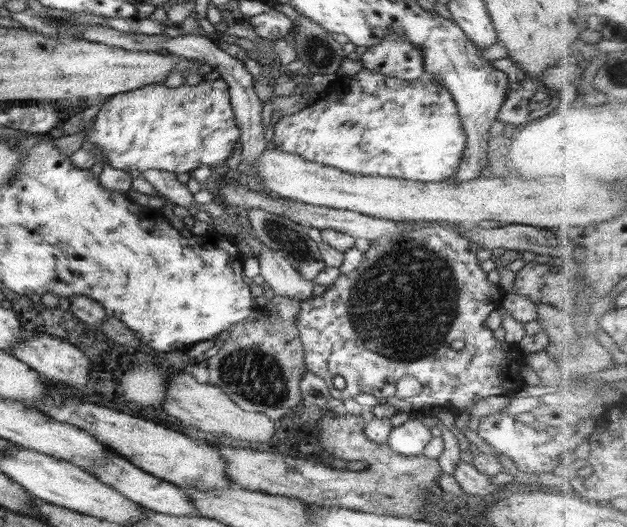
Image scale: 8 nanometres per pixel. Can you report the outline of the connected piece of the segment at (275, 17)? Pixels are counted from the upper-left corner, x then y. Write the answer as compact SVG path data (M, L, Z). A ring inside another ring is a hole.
M275 8L251 16L246 20L248 24L254 27L256 34L266 40L276 41L277 39L285 39L286 34L289 34L293 28L292 20Z

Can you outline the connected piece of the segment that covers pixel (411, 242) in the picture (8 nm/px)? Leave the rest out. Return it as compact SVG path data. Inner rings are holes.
M410 221L412 229L404 231L401 236L393 238L382 237L371 242L370 248L364 253L365 259L360 267L348 274L338 275L332 284L326 287L321 296L312 295L305 301L302 301L296 324L299 330L299 337L304 346L304 362L306 369L315 376L322 378L328 386L332 399L344 401L345 399L354 400L358 394L372 394L376 399L395 396L396 382L405 376L418 378L422 384L422 394L418 398L408 398L406 401L414 405L415 409L422 408L442 408L444 412L460 409L471 409L475 402L480 398L489 396L500 396L503 394L509 397L520 395L524 391L525 383L530 380L520 372L522 368L522 351L515 343L506 343L498 341L494 337L494 332L486 326L486 319L492 310L501 307L504 292L498 285L488 281L487 273L480 267L477 258L478 243L468 239L464 233L456 231L452 223L439 221ZM342 376L346 383L346 388L340 391L334 387L333 378Z

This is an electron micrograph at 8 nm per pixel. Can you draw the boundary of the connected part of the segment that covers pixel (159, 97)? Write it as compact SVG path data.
M217 75L205 77L196 85L184 82L180 88L168 88L162 82L108 97L87 126L86 140L106 154L108 165L117 170L166 170L176 176L190 173L200 164L223 170L226 160L239 146L240 128L232 110L228 84Z

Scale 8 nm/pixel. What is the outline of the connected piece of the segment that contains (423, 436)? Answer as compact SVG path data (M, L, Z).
M413 416L401 426L394 427L385 444L398 454L420 456L433 437L430 430L430 427Z

